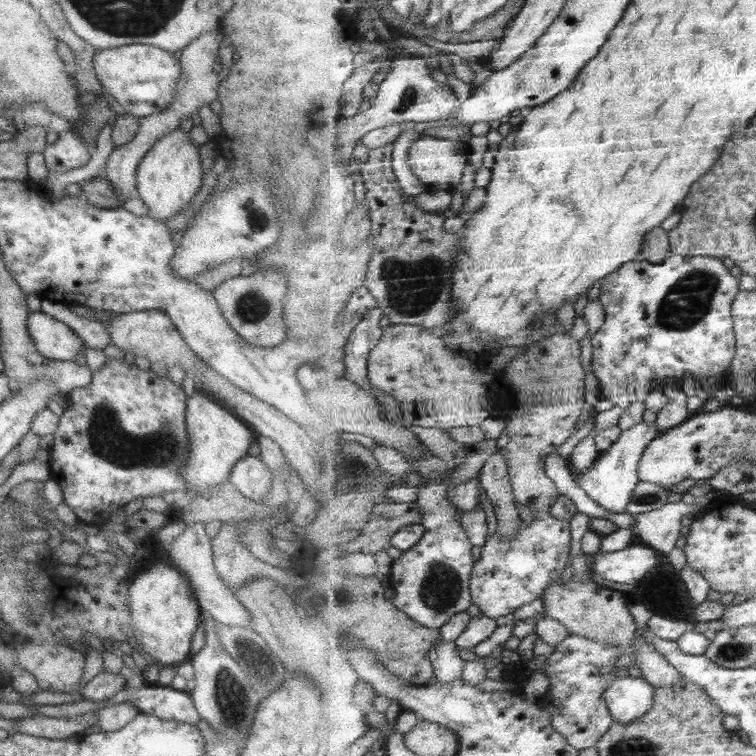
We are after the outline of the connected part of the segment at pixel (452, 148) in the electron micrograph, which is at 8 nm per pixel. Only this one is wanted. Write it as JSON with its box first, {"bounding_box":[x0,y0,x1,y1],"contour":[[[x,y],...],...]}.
{"bounding_box":[408,136,470,191],"contour":[[[420,136],[408,150],[412,172],[433,191],[452,191],[470,164],[469,148],[448,139]]]}

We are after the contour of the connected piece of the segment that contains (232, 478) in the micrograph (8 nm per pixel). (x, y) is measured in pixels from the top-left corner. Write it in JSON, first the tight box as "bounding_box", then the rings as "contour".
{"bounding_box":[227,455,272,503],"contour":[[[245,455],[233,465],[227,480],[239,489],[238,493],[241,494],[241,496],[244,496],[253,502],[261,503],[270,493],[272,474],[268,469],[268,466],[265,466],[265,463],[259,457]]]}

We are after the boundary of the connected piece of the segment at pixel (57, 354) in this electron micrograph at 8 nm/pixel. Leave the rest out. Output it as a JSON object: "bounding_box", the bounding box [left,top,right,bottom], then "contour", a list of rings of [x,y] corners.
{"bounding_box":[26,312,88,361],"contour":[[[30,312],[26,327],[37,352],[43,358],[74,361],[77,354],[88,349],[66,324],[44,312]]]}

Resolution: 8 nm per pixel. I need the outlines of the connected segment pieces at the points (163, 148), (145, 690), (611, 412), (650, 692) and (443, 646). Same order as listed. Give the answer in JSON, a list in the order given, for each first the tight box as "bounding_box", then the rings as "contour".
[{"bounding_box":[135,128,201,223],"contour":[[[179,128],[165,131],[137,165],[135,187],[139,198],[148,209],[148,214],[164,223],[186,207],[201,186],[199,148],[189,138],[189,133]]]},{"bounding_box":[123,684,200,724],"contour":[[[144,684],[139,689],[123,686],[126,703],[135,706],[139,713],[156,716],[161,720],[175,720],[185,724],[198,724],[200,721],[189,693],[173,689],[171,686]]]},{"bounding_box":[568,254,742,474],"contour":[[[668,254],[660,263],[629,261],[616,273],[604,278],[599,299],[606,310],[606,321],[591,338],[592,370],[599,379],[603,396],[611,400],[614,407],[603,413],[595,413],[595,427],[570,452],[568,458],[574,474],[584,474],[596,464],[601,455],[596,436],[617,426],[632,404],[647,400],[658,382],[660,388],[665,390],[669,380],[677,378],[679,381],[683,374],[715,376],[729,370],[736,356],[733,301],[742,289],[740,277],[733,276],[720,258],[705,255]]]},{"bounding_box":[605,677,657,724],"contour":[[[617,677],[605,693],[605,700],[615,721],[629,724],[645,716],[656,705],[657,689],[645,677]]]},{"bounding_box":[430,640,468,684],"contour":[[[440,640],[430,658],[430,669],[438,682],[447,684],[463,677],[468,657],[460,652],[456,641]]]}]

